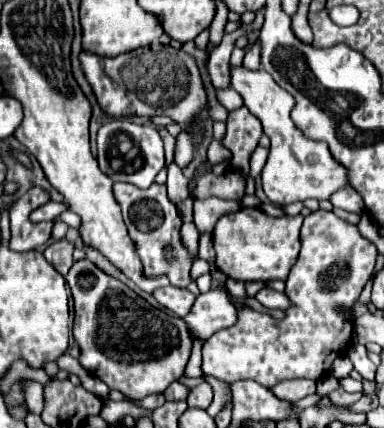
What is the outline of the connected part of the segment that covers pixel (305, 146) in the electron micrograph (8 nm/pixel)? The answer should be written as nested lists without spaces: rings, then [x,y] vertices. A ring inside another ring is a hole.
[[[230,66],[230,84],[242,96],[244,106],[262,122],[264,134],[270,136],[270,154],[268,162],[262,170],[262,188],[264,194],[278,206],[292,204],[296,200],[316,198],[328,200],[332,192],[346,186],[344,168],[338,162],[332,162],[328,146],[322,142],[312,142],[300,134],[290,118],[290,110],[294,106],[292,94],[276,86],[274,78],[264,70],[248,70],[246,66]]]

